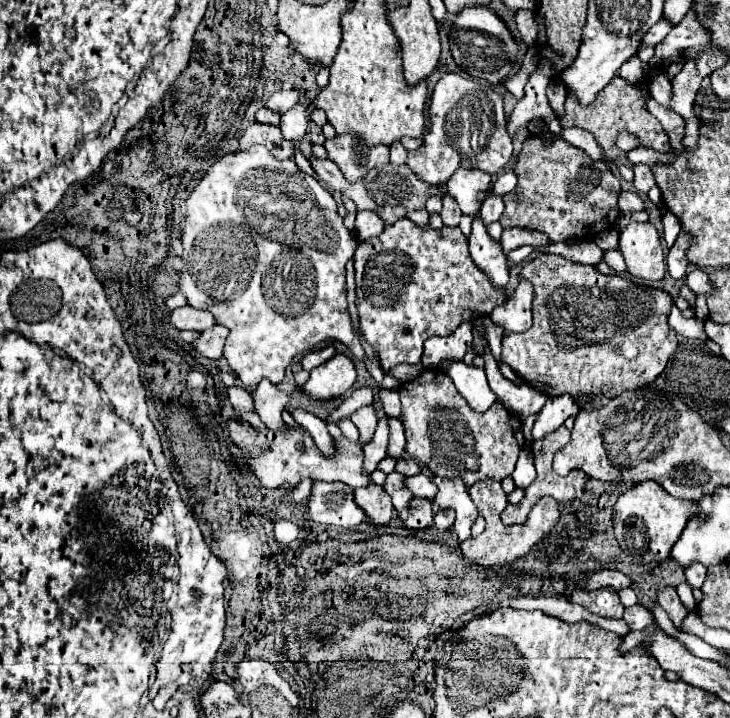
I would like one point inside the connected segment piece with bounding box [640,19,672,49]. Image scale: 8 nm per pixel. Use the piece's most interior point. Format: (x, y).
(661, 29)

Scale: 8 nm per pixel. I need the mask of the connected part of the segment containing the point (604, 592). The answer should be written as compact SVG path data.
M602 587L598 591L574 591L574 595L570 595L572 603L578 603L582 607L586 607L588 611L592 611L598 617L606 617L606 619L620 619L622 617L622 603L616 595L616 591L612 587Z

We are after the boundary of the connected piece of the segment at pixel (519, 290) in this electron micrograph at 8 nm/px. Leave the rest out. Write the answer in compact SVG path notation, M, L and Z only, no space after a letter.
M522 283L516 287L512 297L508 297L502 305L494 307L490 313L494 325L502 327L502 335L528 331L532 325L532 287L530 283Z

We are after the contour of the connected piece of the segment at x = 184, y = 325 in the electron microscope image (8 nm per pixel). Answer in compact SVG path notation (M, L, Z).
M180 307L170 311L170 325L178 331L204 331L206 327L214 325L214 319L210 319L210 313L198 311L194 307Z

